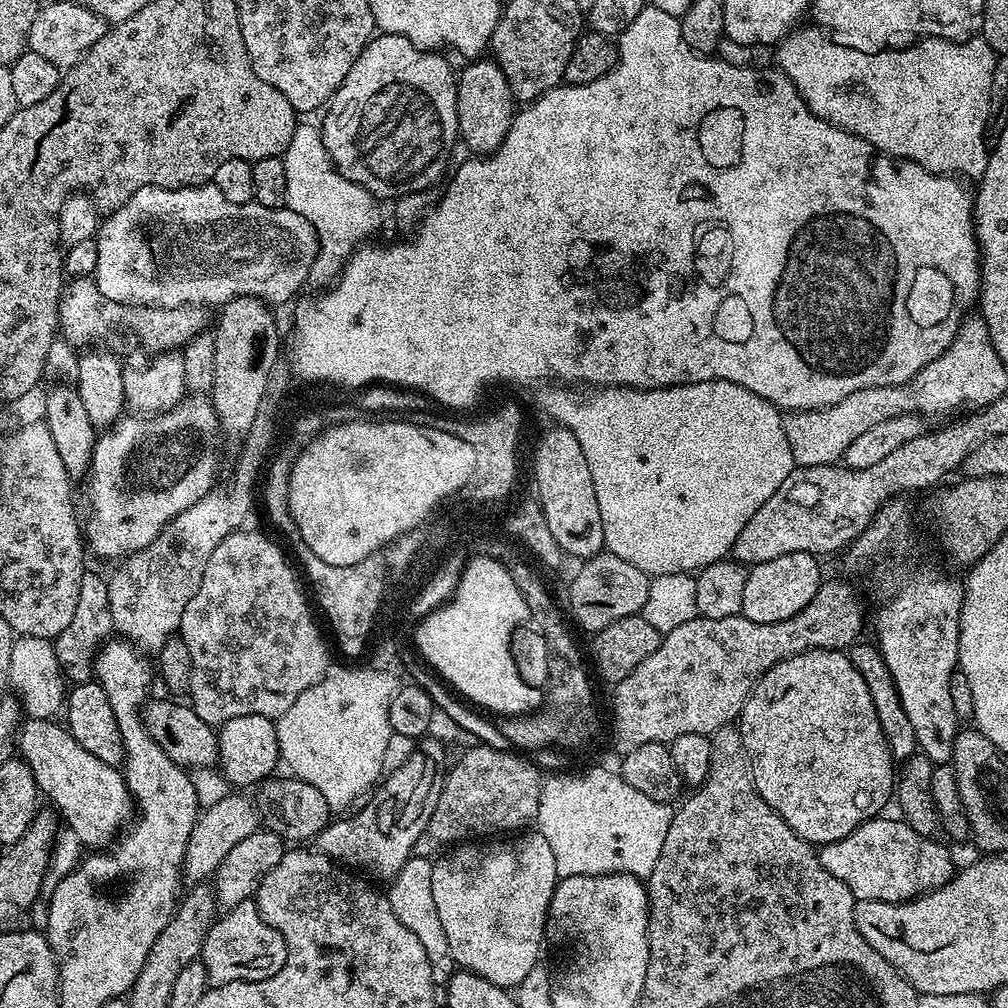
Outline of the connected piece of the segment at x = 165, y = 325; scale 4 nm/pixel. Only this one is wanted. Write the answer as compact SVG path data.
M75 277L70 283L72 284L69 287L68 285L65 287L64 295L60 299L60 322L58 326L63 339L76 348L99 345L96 344L99 340L106 339L111 332L118 331L123 324L136 335L137 342L140 343L142 347L149 348L149 353L152 354L159 354L167 350L183 349L189 340L194 339L196 335L205 331L205 309L203 307L185 306L182 308L157 308L155 306L129 306L127 304L119 304L103 296L103 294L96 289L95 283L87 277Z

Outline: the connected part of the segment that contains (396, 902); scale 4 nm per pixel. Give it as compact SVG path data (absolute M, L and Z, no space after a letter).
M418 854L413 855L406 866L399 871L399 874L392 878L388 886L390 890L387 889L386 895L399 921L417 935L418 942L421 942L422 948L426 950L427 958L430 961L433 985L444 986L447 985L449 978L456 971L456 965L453 962L453 956L450 954L450 944L446 939L446 934L442 931L442 922L438 919L434 894L431 893L433 861L419 856Z

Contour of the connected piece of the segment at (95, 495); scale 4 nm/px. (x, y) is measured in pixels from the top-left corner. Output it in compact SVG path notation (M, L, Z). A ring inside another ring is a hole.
M188 394L172 408L167 408L164 412L155 414L124 414L115 424L107 430L101 431L96 438L96 449L92 455L92 466L90 469L90 481L92 480L92 517L86 520L86 544L96 556L101 556L104 560L113 560L119 562L126 556L132 555L133 552L142 550L154 542L154 538L160 533L160 529L173 520L182 510L190 510L194 502L198 502L208 492L213 491L214 483L212 479L216 476L216 452L212 449L212 435L219 433L221 426L216 419L216 412L212 408L211 399L205 398L200 394Z

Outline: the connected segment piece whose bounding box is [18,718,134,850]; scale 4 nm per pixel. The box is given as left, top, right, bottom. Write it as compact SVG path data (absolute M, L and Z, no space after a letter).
M25 719L18 733L19 755L30 766L39 795L54 804L59 819L78 834L83 847L103 849L111 845L121 829L133 819L132 792L117 765L94 758L90 750L82 750L67 727L56 723L55 719Z

